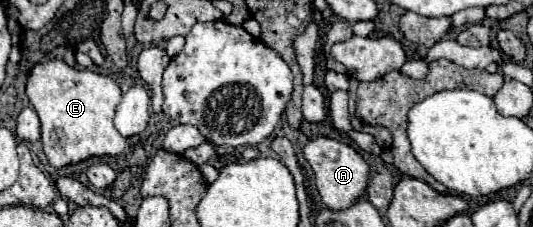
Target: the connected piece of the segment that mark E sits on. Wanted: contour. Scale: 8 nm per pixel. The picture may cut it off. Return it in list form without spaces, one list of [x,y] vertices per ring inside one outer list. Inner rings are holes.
[[[48,60],[30,70],[26,94],[40,116],[44,154],[54,168],[78,164],[92,156],[118,156],[124,152],[126,140],[112,124],[122,92],[110,76],[76,70],[62,60]]]

